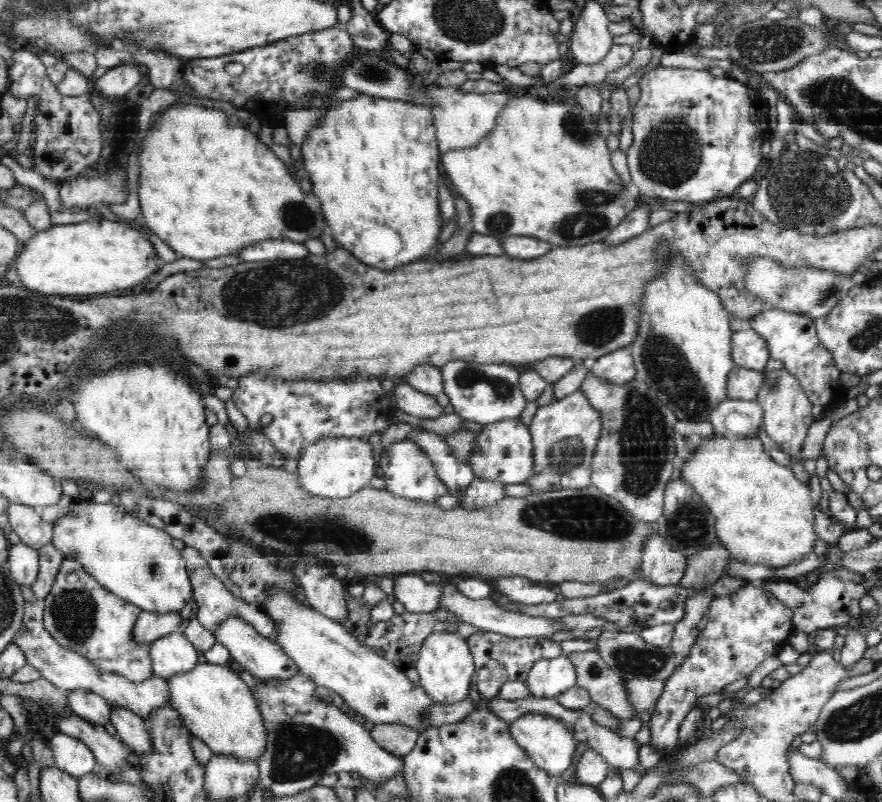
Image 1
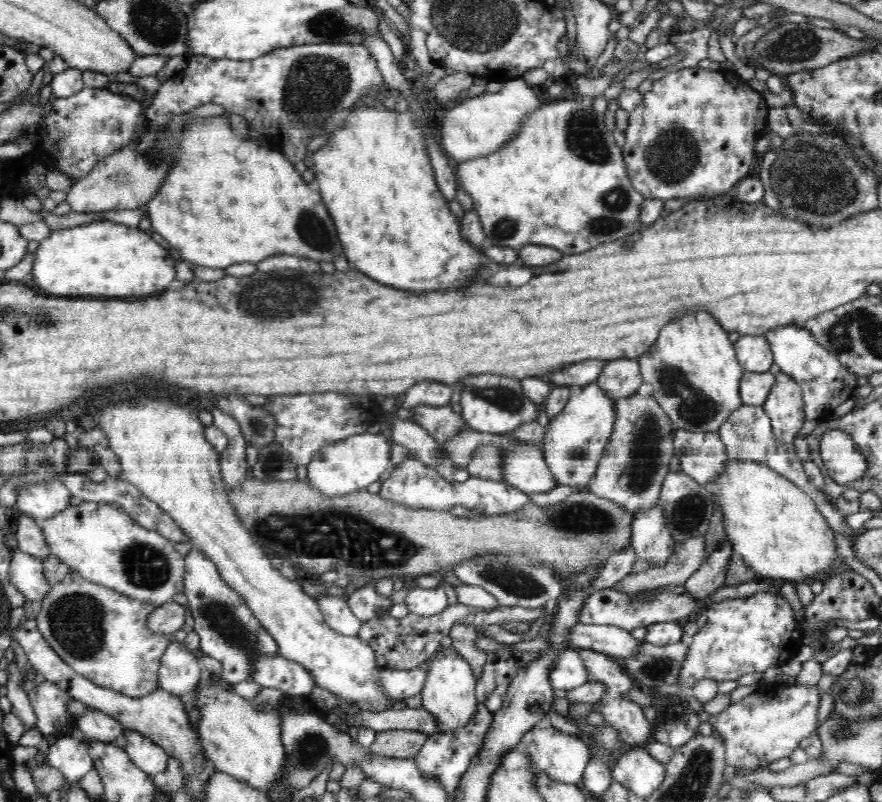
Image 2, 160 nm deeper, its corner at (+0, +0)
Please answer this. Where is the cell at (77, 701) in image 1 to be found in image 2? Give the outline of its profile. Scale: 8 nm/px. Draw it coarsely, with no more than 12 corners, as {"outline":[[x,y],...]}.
{"outline":[[88,707],[74,718],[87,740],[114,743],[124,727]]}

